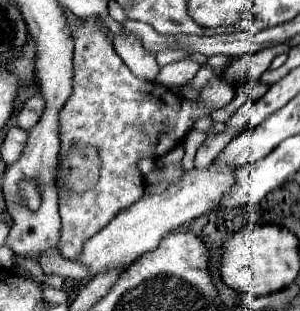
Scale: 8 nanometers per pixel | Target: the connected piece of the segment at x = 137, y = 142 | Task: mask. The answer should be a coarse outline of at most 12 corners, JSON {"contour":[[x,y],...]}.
{"contour":[[81,19],[59,155],[97,149],[95,187],[59,189],[61,255],[143,197],[141,159],[215,111],[135,77]]}

